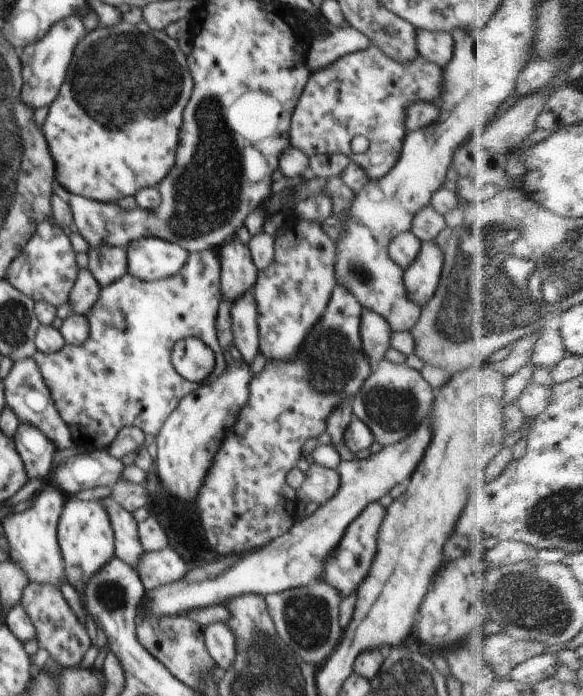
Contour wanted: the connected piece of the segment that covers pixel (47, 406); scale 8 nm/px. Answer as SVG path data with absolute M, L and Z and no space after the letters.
M32 357L14 361L10 373L4 378L4 393L6 404L21 423L29 423L38 428L54 444L56 450L72 448L72 433L58 415L50 392Z

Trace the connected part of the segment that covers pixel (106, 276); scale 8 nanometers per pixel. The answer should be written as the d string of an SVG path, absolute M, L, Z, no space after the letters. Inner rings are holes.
M101 245L87 251L88 270L99 283L106 287L128 273L128 256L124 247Z

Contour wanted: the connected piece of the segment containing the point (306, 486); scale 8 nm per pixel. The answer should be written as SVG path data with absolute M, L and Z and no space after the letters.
M314 463L305 472L305 476L302 485L295 491L298 502L303 501L306 504L316 502L320 506L336 495L339 488L339 475L335 469L328 469Z

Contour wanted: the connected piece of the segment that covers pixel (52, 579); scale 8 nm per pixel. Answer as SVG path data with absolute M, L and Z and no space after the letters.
M46 480L40 494L32 501L32 507L20 514L8 515L1 526L9 545L9 558L27 577L30 583L59 588L65 581L64 560L57 540L57 525L63 510L64 496L54 483Z

